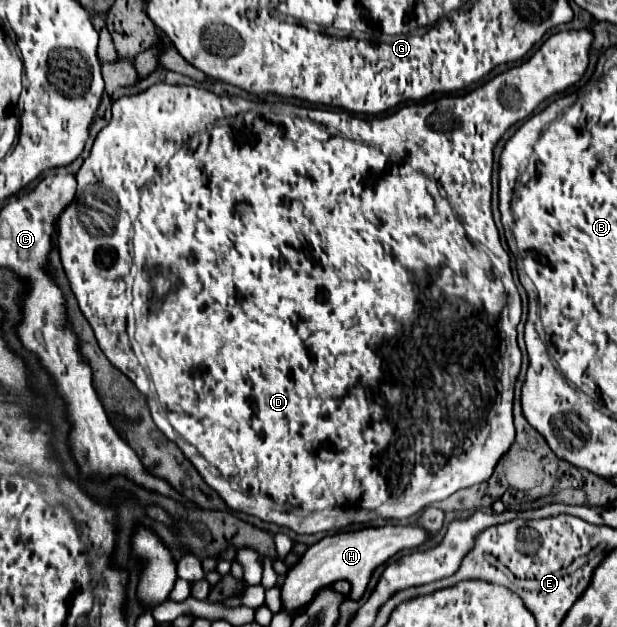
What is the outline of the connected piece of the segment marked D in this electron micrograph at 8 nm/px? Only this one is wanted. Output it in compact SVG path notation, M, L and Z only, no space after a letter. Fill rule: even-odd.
M589 30L551 34L527 62L497 74L467 94L441 96L425 104L406 104L395 114L375 118L361 118L343 109L319 106L303 108L285 102L261 104L239 96L217 96L209 90L185 84L155 84L145 92L113 102L111 122L97 134L89 158L77 172L77 196L59 218L57 248L61 264L103 354L145 394L157 428L181 448L203 480L233 510L291 528L297 534L317 534L375 518L409 518L461 488L485 482L493 474L495 464L515 440L513 386L522 363L516 330L521 320L521 297L513 280L509 254L499 242L491 214L493 148L517 120L525 120L543 100L563 92L585 74L589 46ZM101 190L111 192L109 196L117 200L117 218L103 218L95 224L95 218L89 216L89 220L83 222L81 212L89 208L83 208L79 194L99 196ZM135 214L137 222L133 228ZM229 404L231 444L227 442ZM209 438L215 438L215 444L209 444Z

